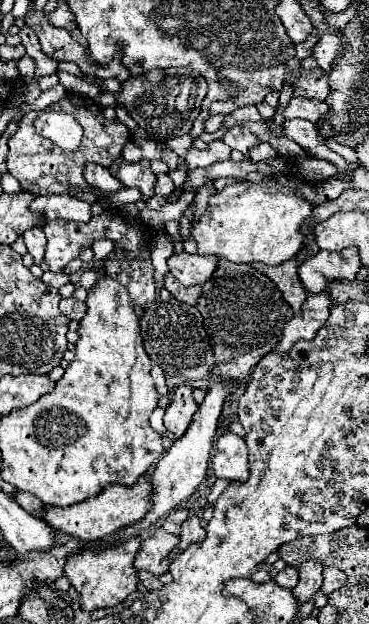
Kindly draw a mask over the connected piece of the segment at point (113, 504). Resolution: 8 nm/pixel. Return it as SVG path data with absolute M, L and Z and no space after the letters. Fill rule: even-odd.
M143 474L133 486L123 486L123 484L111 484L107 486L99 496L79 502L79 504L71 504L67 508L59 508L59 506L47 506L45 508L45 522L65 534L71 534L83 542L93 542L93 540L103 540L103 538L111 538L117 530L127 528L137 524L139 520L145 518L147 512L151 512L151 494L155 492L155 486L151 482L149 474Z

